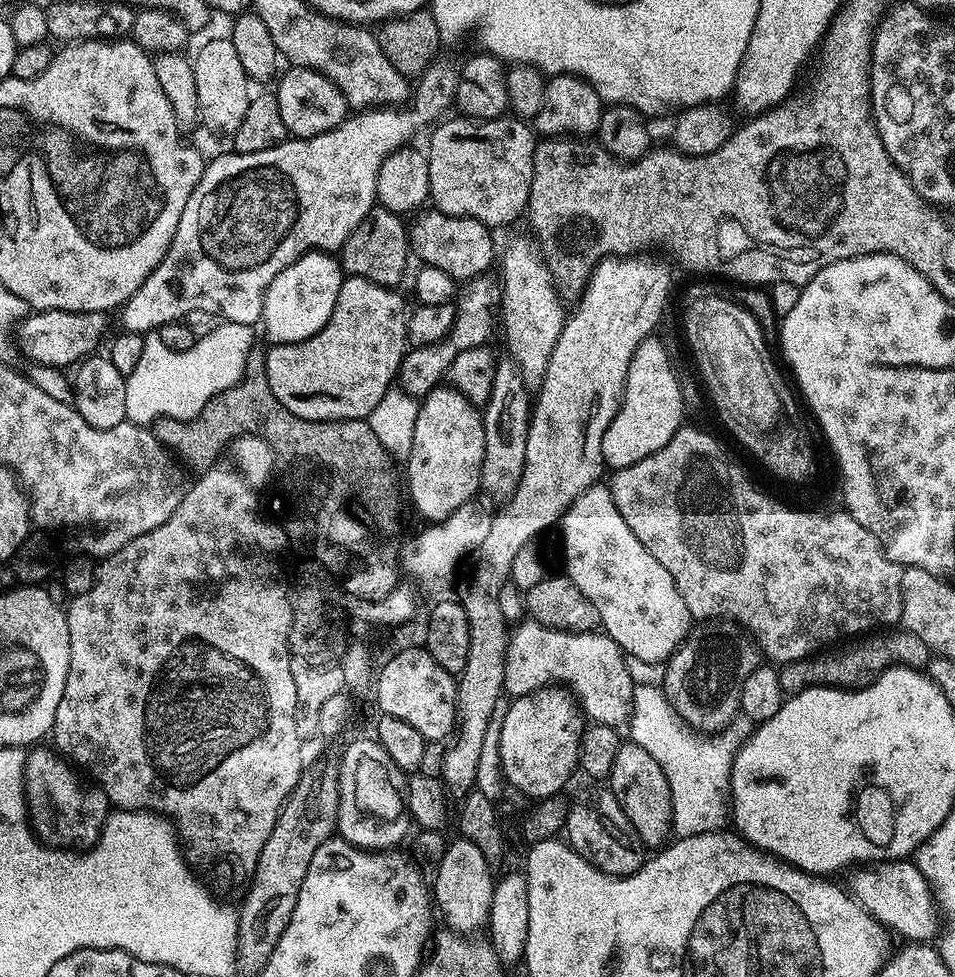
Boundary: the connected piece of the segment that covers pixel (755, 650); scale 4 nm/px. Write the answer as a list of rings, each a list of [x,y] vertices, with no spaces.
[[[712,618],[697,623],[668,657],[662,691],[691,728],[710,734],[727,726],[740,712],[742,682],[761,664],[761,645],[747,628],[727,618]]]

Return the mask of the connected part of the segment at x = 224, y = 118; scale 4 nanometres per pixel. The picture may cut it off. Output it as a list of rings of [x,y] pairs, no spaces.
[[[230,38],[224,40],[208,40],[191,57],[198,92],[199,123],[204,123],[212,132],[228,132],[235,134],[238,126],[242,126],[242,118],[246,118],[246,110],[250,106],[252,96],[248,87],[250,81],[246,70],[242,70],[242,62],[234,50],[234,42]]]

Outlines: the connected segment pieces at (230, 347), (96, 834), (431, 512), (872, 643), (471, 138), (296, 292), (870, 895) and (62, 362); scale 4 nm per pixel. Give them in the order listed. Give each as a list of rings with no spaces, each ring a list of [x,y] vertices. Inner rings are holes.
[[[220,322],[216,329],[210,334],[197,339],[190,350],[170,350],[162,343],[159,334],[148,334],[144,336],[144,345],[142,346],[142,359],[138,366],[134,366],[134,374],[126,377],[126,414],[128,420],[134,424],[143,424],[145,426],[155,425],[157,422],[166,420],[189,420],[194,418],[214,398],[214,394],[222,394],[230,386],[234,386],[242,378],[246,358],[254,346],[252,340],[251,324],[239,324],[238,322]]]
[[[33,747],[25,761],[25,795],[32,829],[43,843],[53,848],[87,850],[99,841],[108,822],[108,795],[95,783],[80,780],[81,773],[65,757],[51,747],[44,747]]]
[[[438,386],[433,392],[428,393],[419,401],[419,408],[417,410],[417,421],[414,429],[413,449],[410,450],[409,460],[406,463],[408,469],[408,492],[412,495],[412,504],[425,516],[425,521],[428,522],[441,522],[448,519],[449,516],[454,515],[459,508],[468,503],[481,491],[482,485],[480,483],[480,471],[482,470],[482,462],[484,461],[484,417],[481,409],[474,405],[464,397],[463,394],[457,392],[450,386]]]
[[[892,630],[887,634],[872,634],[867,638],[857,639],[849,644],[852,644],[849,648],[840,648],[837,652],[824,650],[817,655],[806,657],[804,660],[791,660],[790,663],[783,665],[779,669],[779,674],[784,693],[795,694],[804,692],[808,688],[819,688],[821,686],[849,690],[867,688],[887,668],[899,666],[924,670],[927,669],[930,659],[926,642],[922,642],[922,638],[918,638],[918,634],[907,630]]]
[[[467,118],[445,119],[431,129],[432,137],[428,140],[426,155],[430,166],[430,204],[435,211],[447,216],[474,218],[499,230],[503,224],[512,224],[525,215],[530,186],[534,174],[534,150],[538,140],[533,129],[528,128],[523,119],[501,118],[499,120],[470,120]]]
[[[313,250],[302,254],[274,282],[264,295],[264,314],[262,325],[272,344],[293,344],[302,342],[322,326],[334,314],[334,302],[338,302],[338,290],[342,290],[345,271],[340,267],[339,259],[331,252]]]
[[[907,859],[893,860],[884,862],[879,865],[877,872],[864,872],[868,870],[860,870],[856,876],[856,896],[865,912],[876,921],[877,924],[885,929],[893,928],[900,936],[905,936],[903,939],[908,942],[928,942],[933,938],[932,935],[936,932],[936,912],[938,916],[938,900],[934,895],[934,889],[920,869],[915,863],[909,862]]]
[[[36,310],[21,320],[14,332],[14,343],[21,357],[42,368],[71,369],[97,351],[109,317],[102,312]],[[72,364],[72,365],[71,365]]]

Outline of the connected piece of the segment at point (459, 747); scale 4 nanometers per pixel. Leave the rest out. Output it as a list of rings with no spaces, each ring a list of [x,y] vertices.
[[[644,254],[610,256],[600,261],[593,270],[592,277],[575,301],[576,309],[573,312],[571,309],[570,315],[564,321],[562,334],[558,334],[558,342],[554,342],[554,354],[550,354],[546,378],[535,393],[532,420],[528,423],[526,462],[522,478],[516,491],[503,501],[504,509],[497,516],[495,513],[488,521],[490,530],[486,533],[486,542],[482,542],[475,557],[476,573],[472,576],[472,585],[469,586],[468,593],[462,596],[466,618],[470,622],[470,654],[466,654],[466,666],[458,673],[456,685],[456,744],[447,745],[440,767],[439,779],[449,797],[463,798],[477,787],[476,775],[480,772],[480,759],[484,756],[488,727],[492,724],[496,703],[504,692],[504,659],[508,653],[510,621],[502,614],[498,596],[502,594],[502,586],[511,581],[514,558],[518,558],[521,550],[529,547],[533,543],[532,539],[542,535],[551,524],[552,527],[559,525],[570,505],[606,472],[602,438],[624,399],[632,355],[643,340],[649,339],[655,333],[652,331],[659,326],[660,319],[664,316],[668,291],[672,288],[672,272],[666,261],[647,260],[646,257]]]

